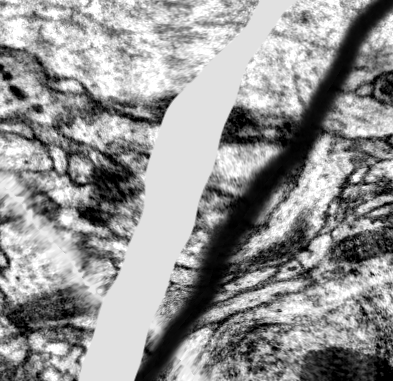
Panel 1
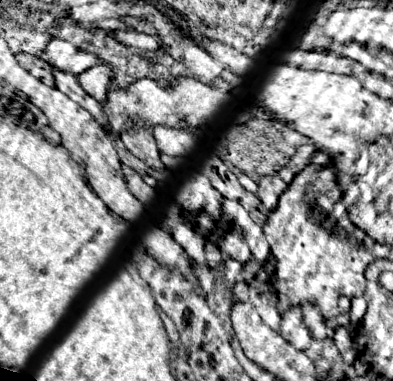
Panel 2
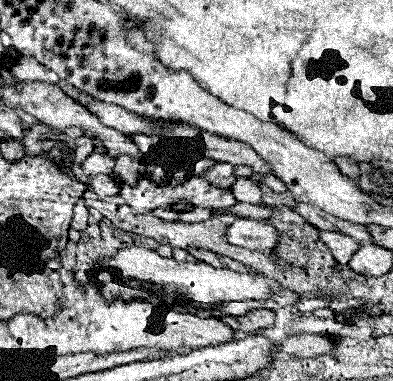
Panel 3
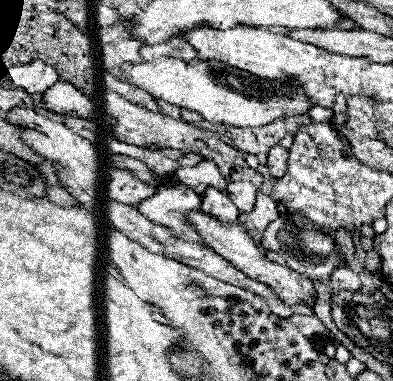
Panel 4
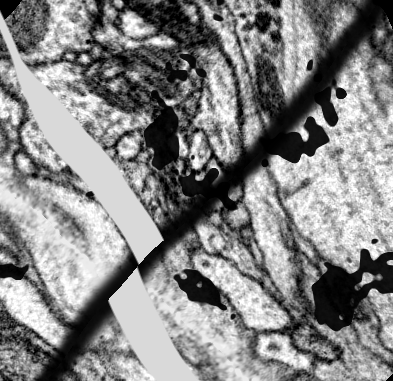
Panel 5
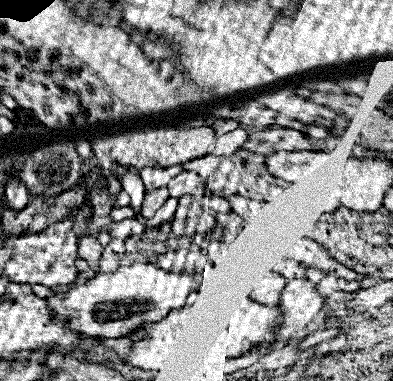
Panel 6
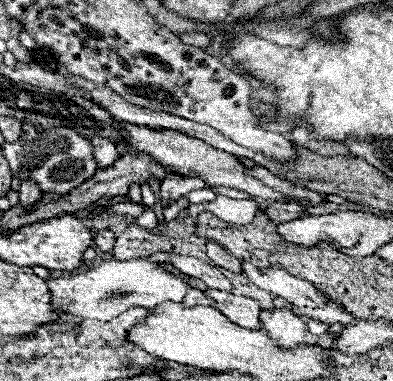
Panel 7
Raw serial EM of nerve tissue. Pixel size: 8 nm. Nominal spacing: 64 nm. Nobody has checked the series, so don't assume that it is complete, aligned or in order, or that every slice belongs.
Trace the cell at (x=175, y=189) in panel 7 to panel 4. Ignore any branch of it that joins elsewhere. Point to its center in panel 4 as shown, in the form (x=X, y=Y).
(x=166, y=207)

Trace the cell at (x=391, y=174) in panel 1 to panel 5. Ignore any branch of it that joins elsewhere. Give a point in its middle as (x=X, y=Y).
(x=277, y=347)

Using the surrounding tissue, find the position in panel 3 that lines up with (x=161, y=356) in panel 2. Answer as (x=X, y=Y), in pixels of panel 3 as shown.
(x=127, y=14)

